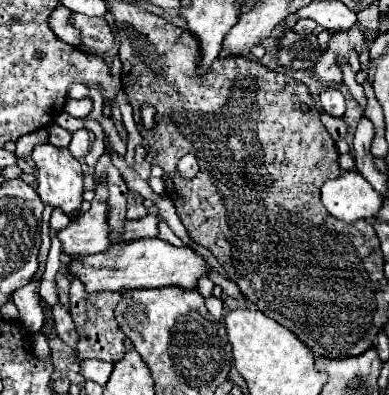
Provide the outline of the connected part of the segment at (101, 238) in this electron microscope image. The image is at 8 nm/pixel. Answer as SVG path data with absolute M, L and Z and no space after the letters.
M97 184L91 208L85 214L77 214L67 228L57 232L63 252L69 258L83 258L83 254L97 254L109 248L107 226L107 186Z

